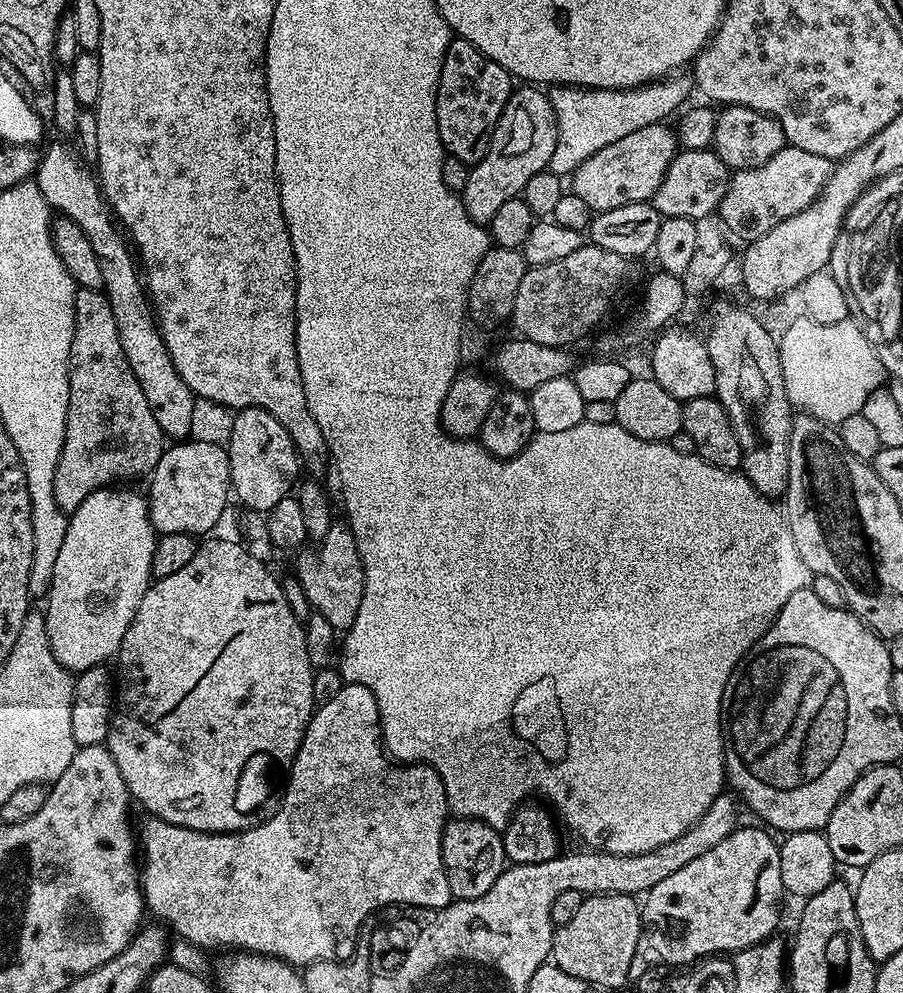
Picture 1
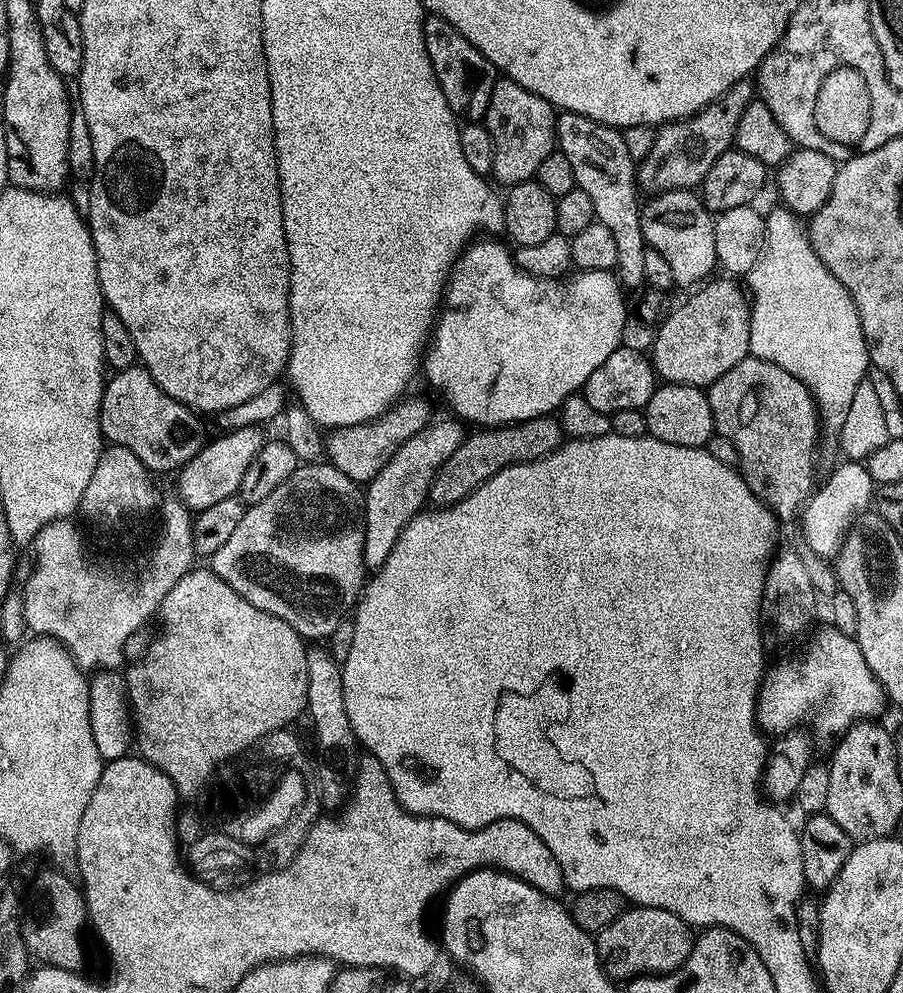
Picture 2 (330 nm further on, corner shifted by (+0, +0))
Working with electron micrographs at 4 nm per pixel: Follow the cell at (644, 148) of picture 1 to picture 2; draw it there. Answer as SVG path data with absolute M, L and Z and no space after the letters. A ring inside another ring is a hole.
M751 79L740 80L730 90L726 90L723 97L714 104L708 104L704 111L697 112L694 116L689 116L686 120L674 120L671 124L663 125L656 132L656 141L647 158L639 165L638 180L641 185L649 188L649 193L674 192L677 190L692 190L703 185L706 174L714 162L724 152L733 147L736 139L736 131L740 125L740 120L744 117L744 112L752 105L754 99L754 84Z

